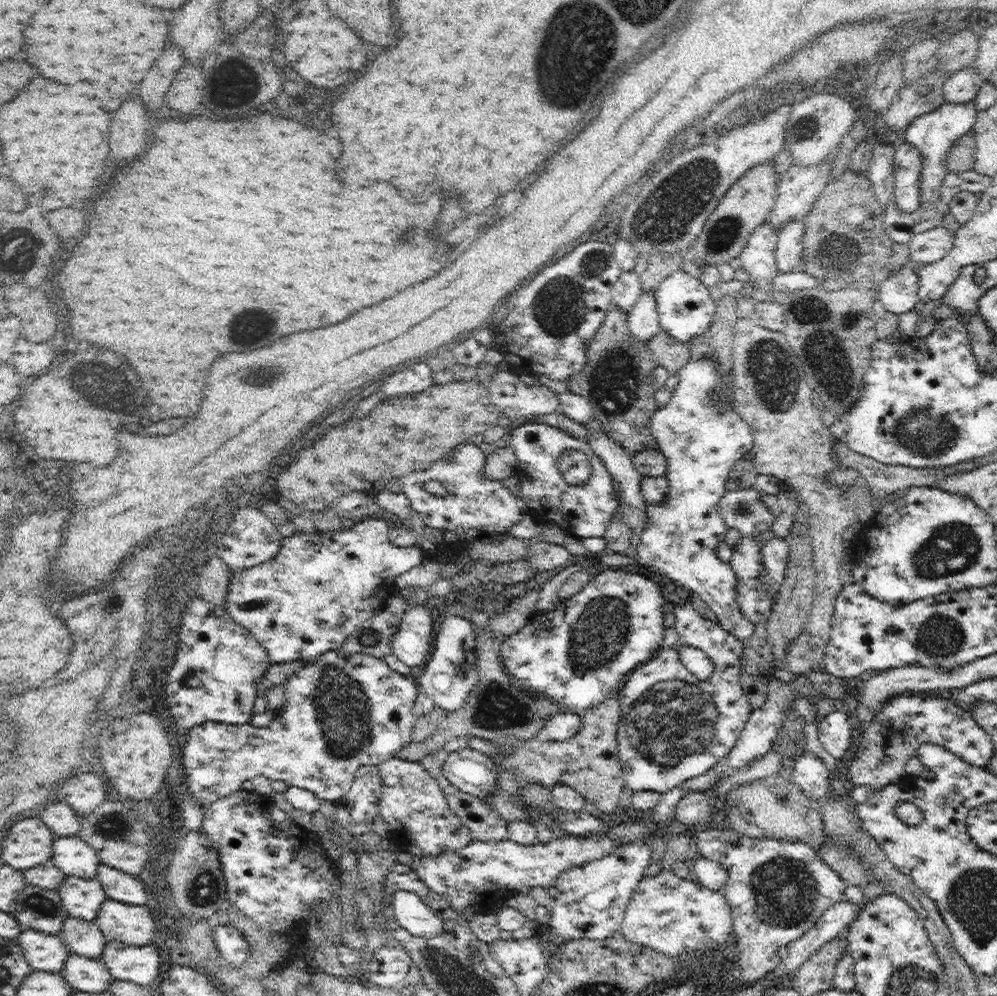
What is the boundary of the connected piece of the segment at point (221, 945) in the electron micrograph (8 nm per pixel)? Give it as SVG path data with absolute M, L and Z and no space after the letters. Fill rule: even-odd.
M218 925L218 928L212 928L212 937L214 937L214 946L227 962L229 970L238 970L243 962L246 962L250 954L248 941L233 925Z

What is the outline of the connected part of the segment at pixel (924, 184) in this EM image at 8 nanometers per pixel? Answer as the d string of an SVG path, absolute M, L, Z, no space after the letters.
M974 100L970 102L942 103L936 110L928 114L917 116L905 130L906 142L915 146L924 157L921 169L920 194L924 206L936 202L940 198L938 188L942 186L944 174L948 171L947 159L952 144L966 132L973 130L977 115L977 106Z

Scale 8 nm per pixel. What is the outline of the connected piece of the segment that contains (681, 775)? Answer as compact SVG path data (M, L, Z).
M690 602L675 604L673 612L679 645L702 649L714 663L714 672L708 680L700 680L681 663L678 647L663 648L654 658L636 667L617 690L620 701L617 747L625 784L633 792L654 791L663 795L676 785L710 770L730 752L753 710L739 679L745 642L724 630L719 622L703 618Z

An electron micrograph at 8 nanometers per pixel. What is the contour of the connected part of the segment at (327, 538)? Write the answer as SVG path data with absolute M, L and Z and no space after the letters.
M369 515L358 521L352 529L341 529L334 531L321 531L316 530L313 533L299 533L296 532L292 536L282 539L280 544L280 550L278 554L272 558L272 560L266 560L262 564L256 564L252 568L246 568L242 572L236 572L231 574L230 584L228 584L228 594L226 594L226 607L225 610L244 628L247 628L249 632L258 639L258 642L266 649L270 662L274 664L292 662L296 660L313 661L317 659L321 654L328 651L336 651L339 649L343 642L350 637L355 630L367 619L370 618L376 611L379 611L387 602L391 591L398 586L398 580L404 573L409 573L418 564L421 564L424 559L427 558L425 551L419 546L394 546L388 536L388 528L391 524L386 520L374 515Z

